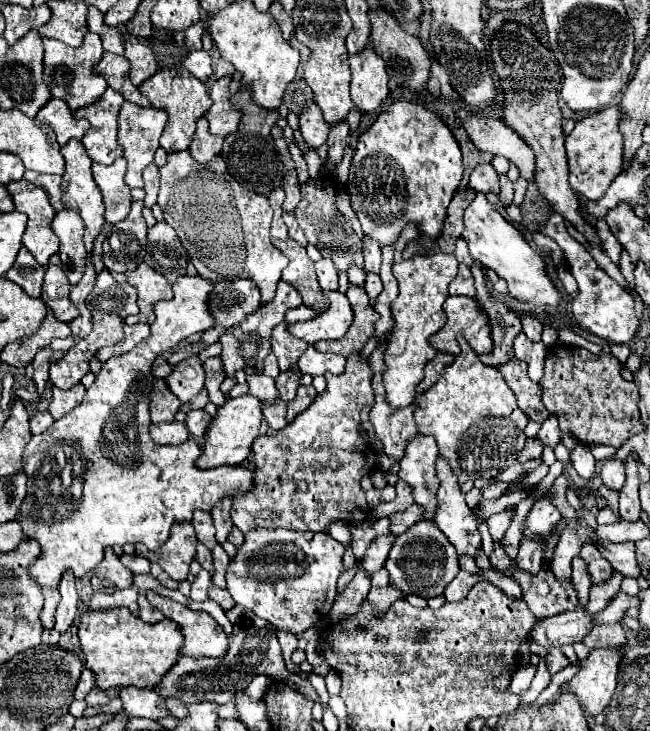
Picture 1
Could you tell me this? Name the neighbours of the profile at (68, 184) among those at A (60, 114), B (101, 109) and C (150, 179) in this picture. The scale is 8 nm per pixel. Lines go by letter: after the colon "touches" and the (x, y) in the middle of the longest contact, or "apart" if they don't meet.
A: touches (70, 139)
B: touches (86, 151)
C: apart

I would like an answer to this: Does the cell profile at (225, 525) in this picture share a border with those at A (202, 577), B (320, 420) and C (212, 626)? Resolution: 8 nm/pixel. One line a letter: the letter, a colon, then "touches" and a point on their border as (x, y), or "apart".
A: apart
B: touches (230, 511)
C: apart

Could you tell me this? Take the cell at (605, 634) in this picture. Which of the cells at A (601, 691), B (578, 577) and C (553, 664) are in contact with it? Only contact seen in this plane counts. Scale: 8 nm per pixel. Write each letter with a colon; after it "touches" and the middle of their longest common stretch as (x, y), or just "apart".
A: touches (608, 647)
B: apart
C: apart

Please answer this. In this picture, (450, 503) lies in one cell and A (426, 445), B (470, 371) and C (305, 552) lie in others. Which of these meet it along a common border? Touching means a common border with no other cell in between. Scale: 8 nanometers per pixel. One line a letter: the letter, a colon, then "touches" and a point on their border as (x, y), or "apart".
A: touches (437, 488)
B: touches (450, 468)
C: apart

